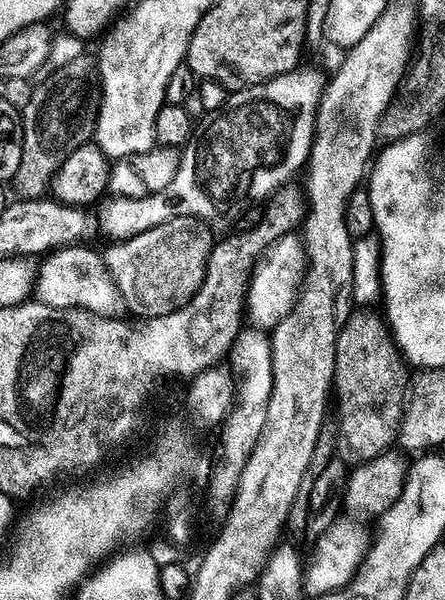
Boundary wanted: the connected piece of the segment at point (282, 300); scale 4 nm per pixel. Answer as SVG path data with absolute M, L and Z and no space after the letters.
M290 234L278 239L257 262L247 287L247 318L248 321L253 321L251 326L254 331L273 332L280 322L292 312L307 267L302 246L302 239Z

